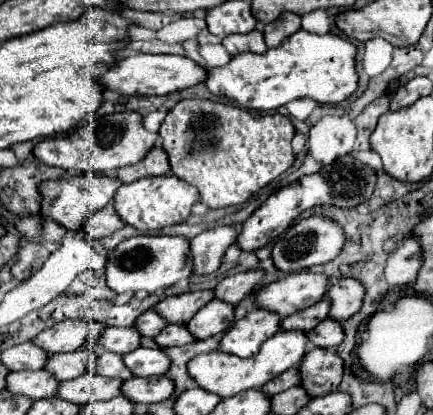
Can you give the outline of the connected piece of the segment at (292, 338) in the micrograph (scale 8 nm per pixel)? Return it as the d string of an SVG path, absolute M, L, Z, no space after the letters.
M279 330L275 336L271 336L269 340L265 340L257 352L257 356L251 358L237 358L233 354L225 354L225 352L211 352L211 354L201 354L189 360L187 364L187 372L189 376L199 384L199 388L213 392L221 398L229 398L235 396L237 392L249 390L249 388L261 388L263 384L267 384L273 376L277 376L279 372L285 372L293 366L297 366L301 362L301 356L307 350L307 340L305 340L305 332L301 330Z

